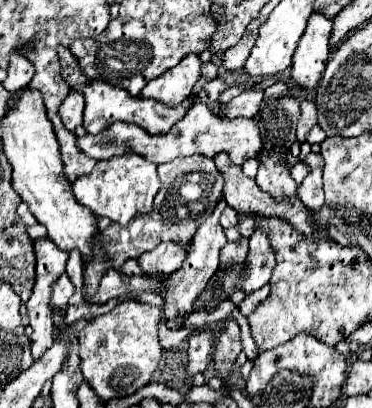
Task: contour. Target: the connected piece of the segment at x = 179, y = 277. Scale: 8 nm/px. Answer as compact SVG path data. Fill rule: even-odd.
M221 198L219 204L215 206L213 214L197 228L197 232L193 236L193 242L191 242L191 248L189 248L189 256L185 258L183 266L173 272L173 284L169 284L169 292L165 294L165 310L163 310L163 314L169 320L171 328L179 328L181 326L179 320L177 320L177 316L185 314L185 312L191 312L191 304L201 294L201 290L205 288L205 284L209 282L209 278L215 274L215 270L219 266L221 248L227 244L225 230L219 224L219 216L221 216L221 212L225 208L227 208L227 202L225 202L225 198Z

